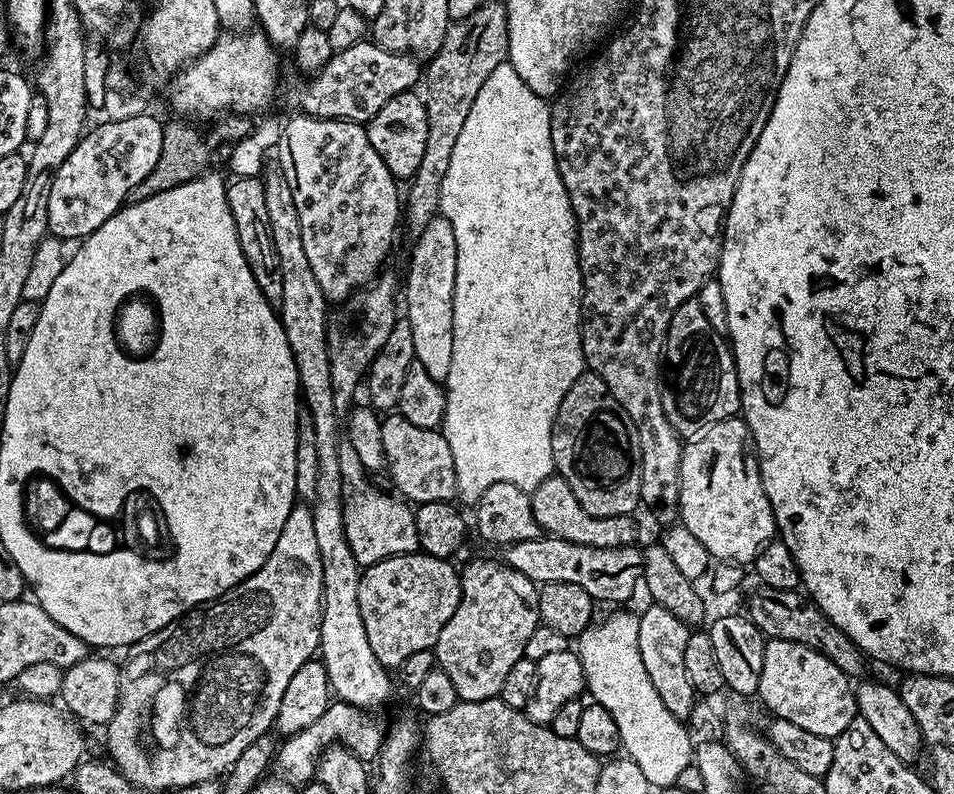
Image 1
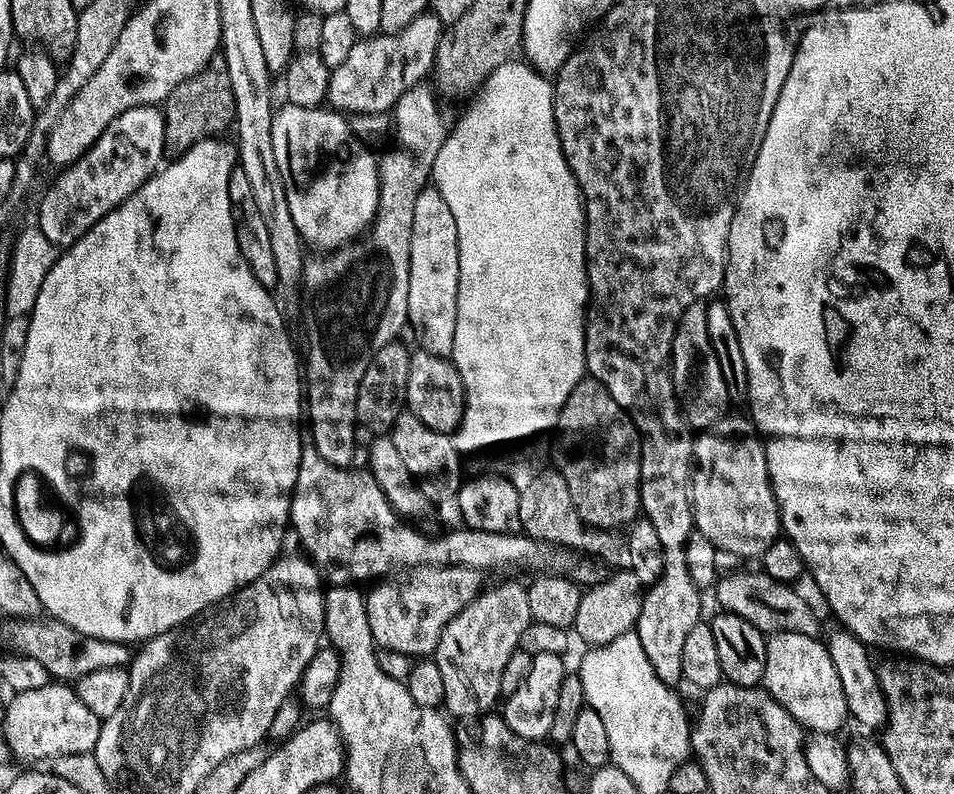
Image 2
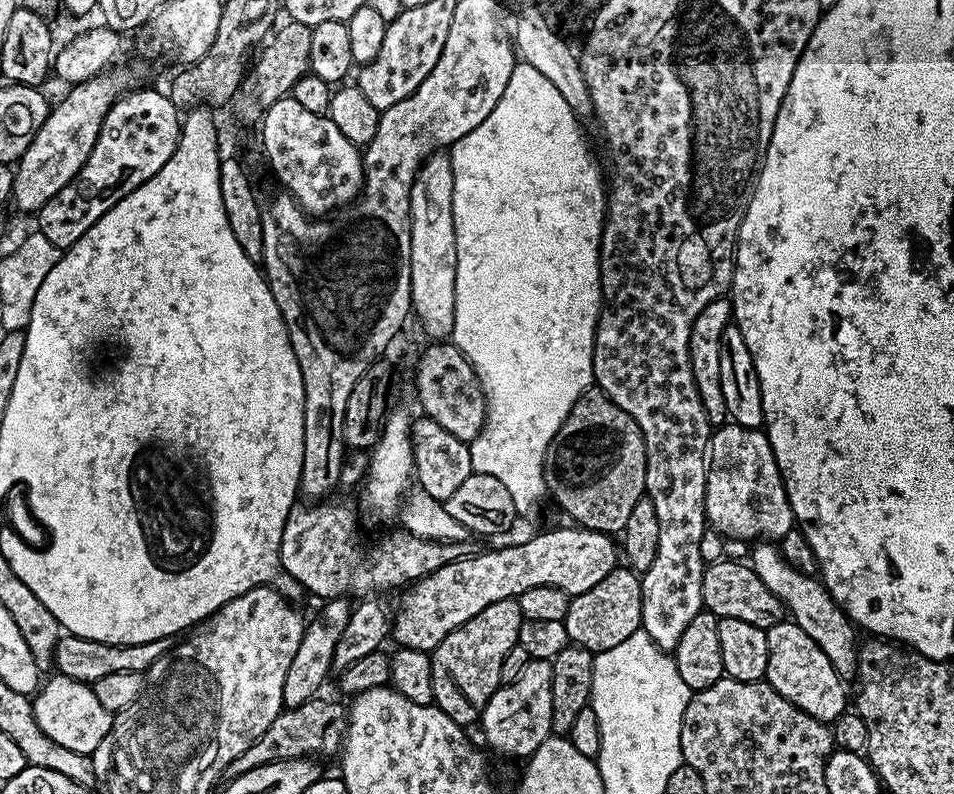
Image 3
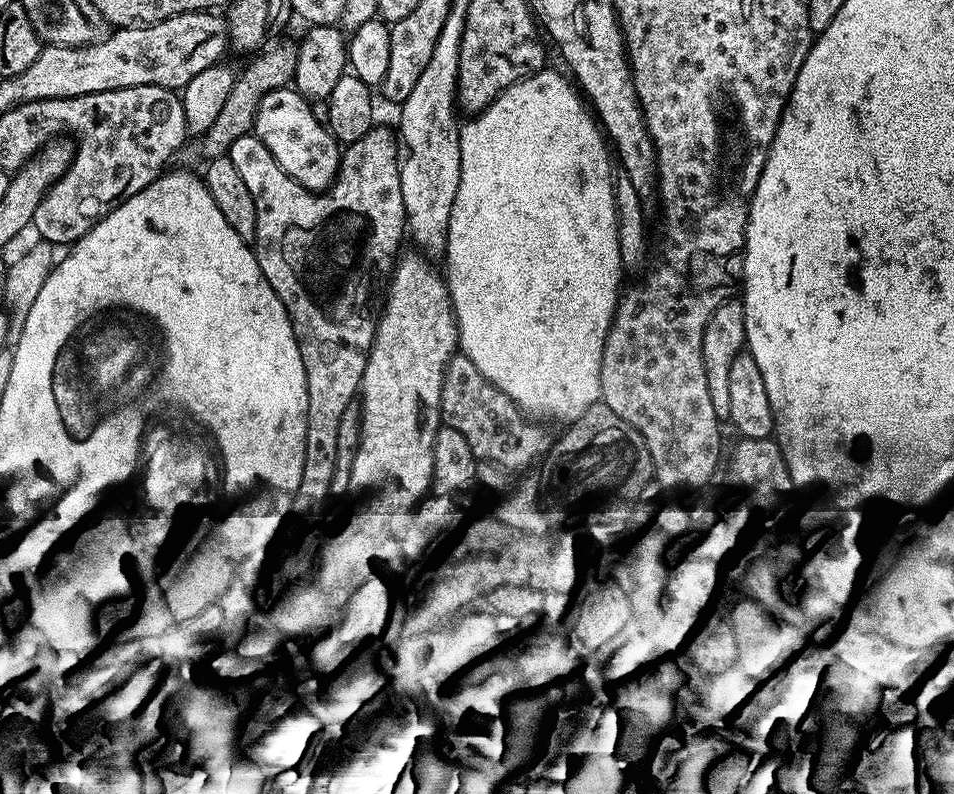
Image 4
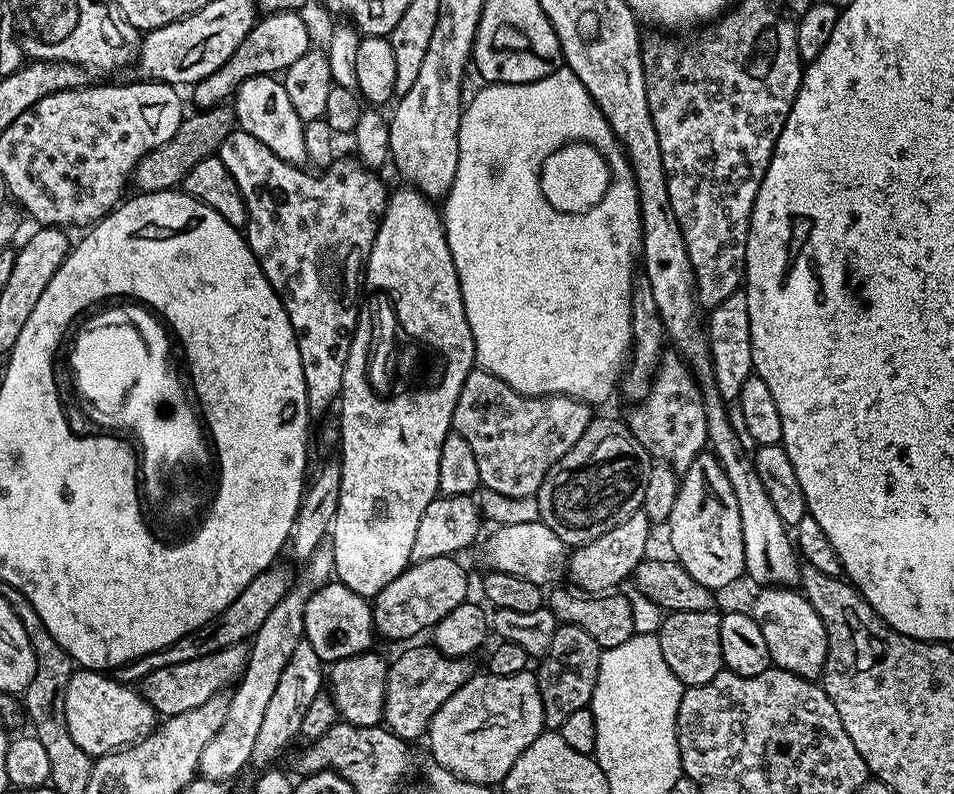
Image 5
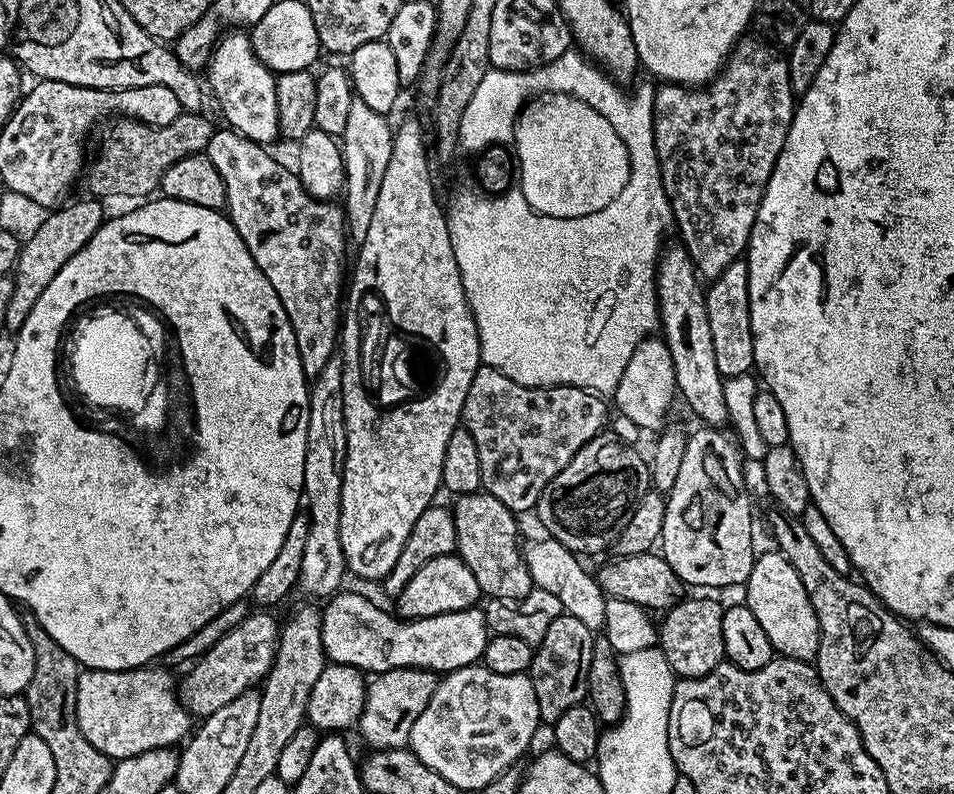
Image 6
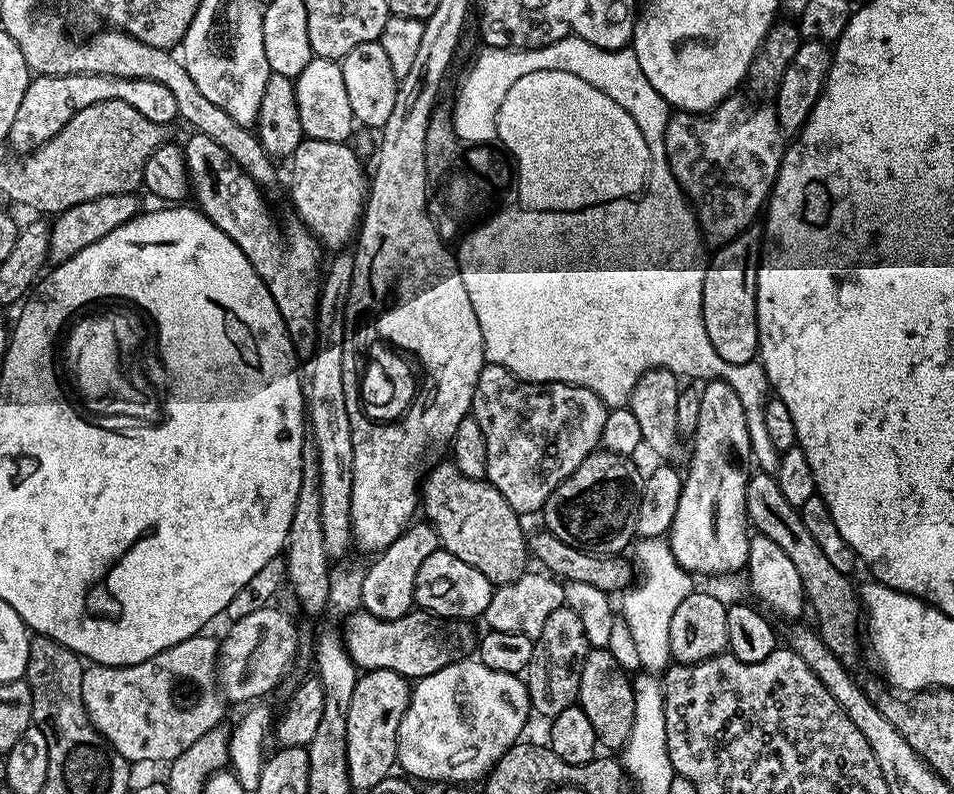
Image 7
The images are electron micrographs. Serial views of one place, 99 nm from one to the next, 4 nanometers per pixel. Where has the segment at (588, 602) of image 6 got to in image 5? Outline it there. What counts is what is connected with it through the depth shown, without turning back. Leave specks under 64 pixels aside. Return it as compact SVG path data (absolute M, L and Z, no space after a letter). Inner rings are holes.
M542 521L518 522L518 526L499 525L484 544L484 560L494 572L505 572L531 584L552 586L566 572L566 545Z

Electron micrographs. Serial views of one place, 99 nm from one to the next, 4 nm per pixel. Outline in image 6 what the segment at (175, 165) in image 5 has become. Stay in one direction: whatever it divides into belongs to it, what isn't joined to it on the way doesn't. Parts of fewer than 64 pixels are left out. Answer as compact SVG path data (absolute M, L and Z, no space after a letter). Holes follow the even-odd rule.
M184 112L178 118L174 118L174 122L170 122L161 128L153 128L142 120L131 118L113 119L111 121L113 124L105 130L104 137L100 140L100 153L97 154L92 169L89 172L87 169L86 172L88 188L92 191L89 193L96 198L105 198L104 196L151 197L159 189L162 174L166 174L166 170L170 170L170 166L174 166L174 162L178 162L178 158L186 158L190 154L198 154L207 149L214 131L214 125L208 120L203 120L202 117L203 115L194 112Z

